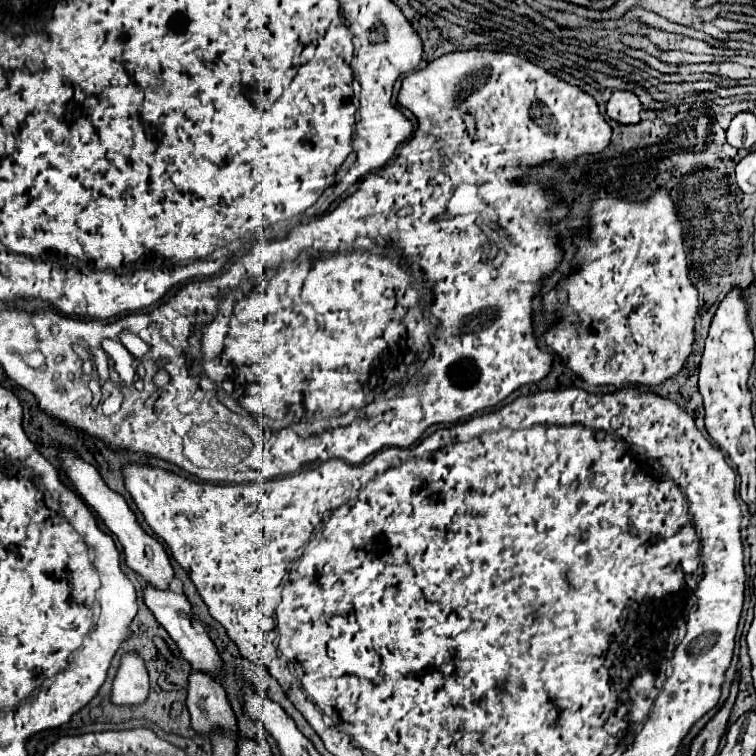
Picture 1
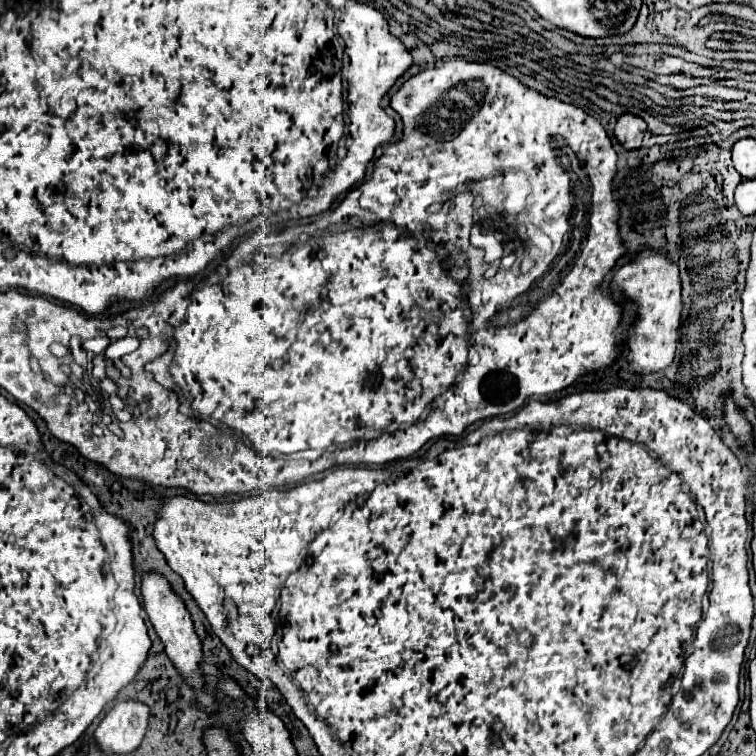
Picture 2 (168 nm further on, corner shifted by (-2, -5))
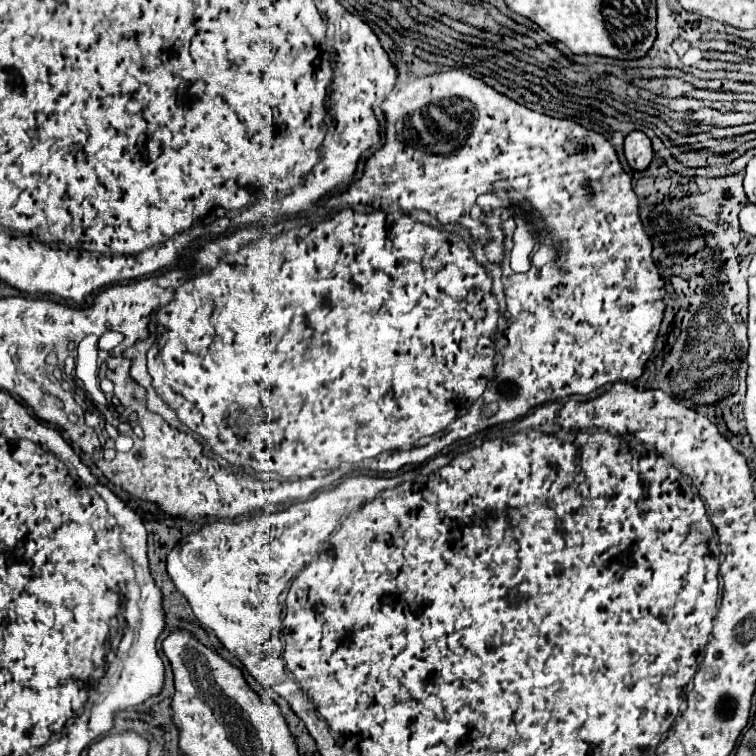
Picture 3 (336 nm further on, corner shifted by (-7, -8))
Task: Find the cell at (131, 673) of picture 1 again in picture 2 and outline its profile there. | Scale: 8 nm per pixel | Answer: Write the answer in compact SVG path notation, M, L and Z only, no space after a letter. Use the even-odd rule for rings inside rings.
M135 699L117 701L103 717L95 739L105 751L129 753L139 747L149 723L149 707Z

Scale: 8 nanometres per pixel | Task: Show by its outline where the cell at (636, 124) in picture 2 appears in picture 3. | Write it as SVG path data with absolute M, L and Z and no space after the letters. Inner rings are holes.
M630 132L624 140L624 156L632 170L646 170L654 158L654 150L648 136L644 132Z

